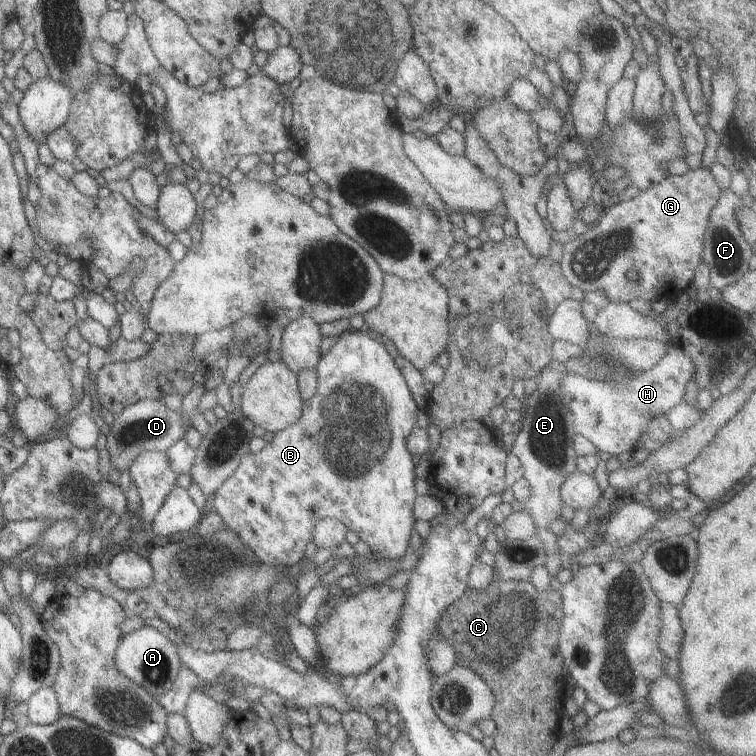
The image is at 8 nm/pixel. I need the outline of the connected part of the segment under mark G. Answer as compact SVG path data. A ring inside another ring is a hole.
M700 167L695 170L689 169L686 174L682 175L672 175L668 172L662 182L650 186L650 188L642 189L638 196L631 200L619 201L613 199L604 202L598 222L589 227L584 234L578 236L572 235L570 242L562 245L562 260L560 260L559 265L561 266L564 278L566 278L572 286L583 290L584 294L600 290L600 292L606 294L610 301L614 302L629 303L634 302L635 299L641 298L646 300L646 302L652 303L659 299L664 299L666 301L676 300L684 290L687 290L691 286L696 268L698 264L700 264L710 211L718 202L720 191L714 176L710 173L710 169Z

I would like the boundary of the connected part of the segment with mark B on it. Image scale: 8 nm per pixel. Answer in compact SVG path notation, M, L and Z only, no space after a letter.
M352 328L338 336L338 340L328 349L328 352L319 358L318 366L315 369L317 370L316 394L304 402L300 418L294 424L274 433L272 440L267 442L262 450L256 453L249 452L236 468L236 472L210 496L208 509L216 512L224 520L224 524L250 546L260 562L270 566L296 565L302 558L305 558L304 551L306 544L311 541L314 525L326 517L337 518L350 532L356 532L360 540L370 546L371 557L384 560L402 558L408 549L410 534L412 534L412 528L414 528L416 521L413 515L413 504L417 497L414 489L414 482L416 482L415 466L412 461L412 454L406 446L406 437L417 424L419 412L419 408L406 384L406 379L380 340L376 340L370 332Z

